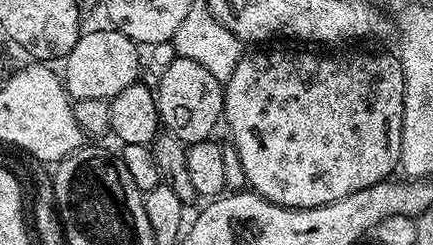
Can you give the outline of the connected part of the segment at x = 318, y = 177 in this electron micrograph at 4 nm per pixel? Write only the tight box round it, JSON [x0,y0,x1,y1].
[224,49,406,209]

